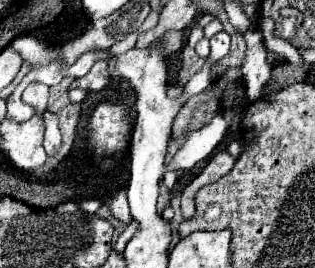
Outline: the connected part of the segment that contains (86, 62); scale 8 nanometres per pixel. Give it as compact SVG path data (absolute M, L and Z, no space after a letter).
M108 50L90 51L81 55L78 61L71 66L67 66L65 62L62 62L61 69L64 71L65 77L81 78L90 71L95 62L101 59L109 60L110 58Z

